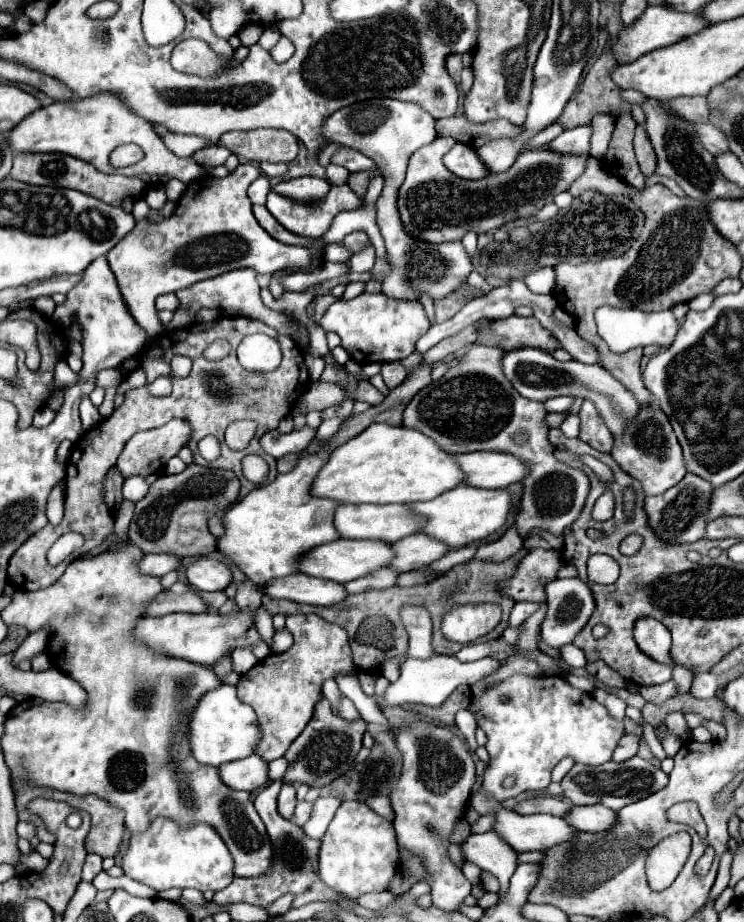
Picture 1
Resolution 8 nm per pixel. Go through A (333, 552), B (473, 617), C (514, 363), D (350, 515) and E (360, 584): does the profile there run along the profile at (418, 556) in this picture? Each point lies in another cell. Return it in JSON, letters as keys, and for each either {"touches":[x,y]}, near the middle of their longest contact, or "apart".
{"A":{"touches":[393,554]},"B":"apart","C":"apart","D":{"touches":[404,536]},"E":{"touches":[393,569]}}

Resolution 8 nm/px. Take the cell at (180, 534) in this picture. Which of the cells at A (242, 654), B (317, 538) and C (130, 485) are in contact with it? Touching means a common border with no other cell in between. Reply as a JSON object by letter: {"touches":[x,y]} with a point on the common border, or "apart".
{"A":"apart","B":{"touches":[233,502]},"C":{"touches":[144,495]}}

